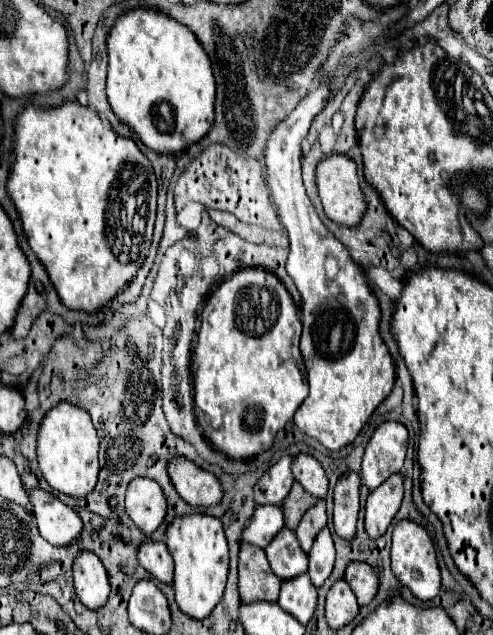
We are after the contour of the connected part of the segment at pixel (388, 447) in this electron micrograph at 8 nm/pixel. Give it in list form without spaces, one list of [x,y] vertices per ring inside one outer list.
[[[388,420],[382,422],[364,450],[362,460],[362,482],[374,490],[386,480],[386,476],[398,472],[406,458],[408,430],[404,424]]]

